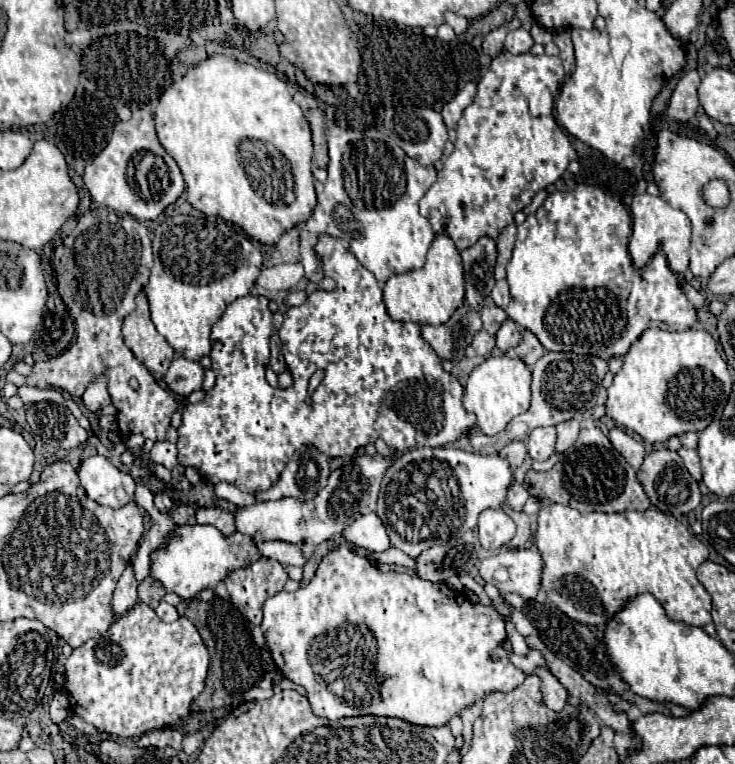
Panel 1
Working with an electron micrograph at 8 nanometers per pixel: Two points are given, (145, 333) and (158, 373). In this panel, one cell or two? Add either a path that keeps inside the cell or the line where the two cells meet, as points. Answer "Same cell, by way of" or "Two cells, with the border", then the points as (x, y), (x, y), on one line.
Same cell, by way of (157, 368)

